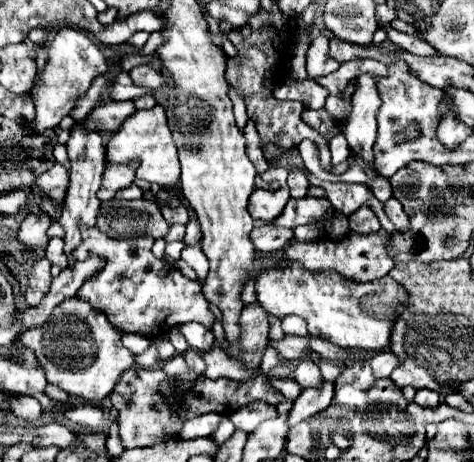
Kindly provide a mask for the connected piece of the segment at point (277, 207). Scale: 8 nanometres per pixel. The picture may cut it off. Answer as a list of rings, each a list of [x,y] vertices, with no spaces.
[[[255,189],[253,195],[249,197],[249,215],[253,219],[273,221],[277,215],[281,215],[287,201],[289,201],[287,189],[279,189],[279,191]]]

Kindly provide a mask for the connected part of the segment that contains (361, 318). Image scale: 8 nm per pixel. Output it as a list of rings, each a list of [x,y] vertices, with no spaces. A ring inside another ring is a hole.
[[[273,265],[259,273],[257,301],[279,319],[285,315],[303,317],[311,335],[321,335],[341,347],[383,351],[389,345],[395,319],[405,311],[409,297],[405,287],[389,275],[373,283],[357,283],[337,273],[311,273],[301,265]]]

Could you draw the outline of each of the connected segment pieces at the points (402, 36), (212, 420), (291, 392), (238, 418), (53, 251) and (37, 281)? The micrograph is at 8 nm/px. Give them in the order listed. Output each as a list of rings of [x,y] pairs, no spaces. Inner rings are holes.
[[[379,23],[379,29],[383,29],[387,33],[387,39],[393,41],[397,47],[413,53],[413,55],[437,55],[437,51],[423,39],[411,35],[411,33],[403,33],[393,29],[389,23]]]
[[[209,413],[209,415],[199,415],[191,421],[185,421],[183,431],[179,433],[181,439],[195,439],[195,437],[205,437],[205,435],[213,435],[213,431],[217,429],[219,421],[223,417],[217,413]]]
[[[273,379],[273,385],[277,387],[277,391],[283,393],[285,399],[293,401],[299,393],[301,393],[301,387],[293,381],[293,379]]]
[[[263,401],[249,403],[231,413],[233,425],[245,433],[253,433],[259,427],[259,423],[263,423],[265,419],[273,419],[273,417],[277,417],[275,407],[269,403],[263,403]]]
[[[53,237],[45,249],[45,257],[53,263],[53,265],[59,265],[61,269],[67,267],[67,257],[63,253],[63,239],[59,237]]]
[[[41,259],[35,263],[31,275],[29,275],[29,287],[25,293],[25,301],[31,307],[37,307],[41,303],[41,299],[45,297],[45,293],[49,291],[49,283],[51,283],[51,263],[47,259]]]

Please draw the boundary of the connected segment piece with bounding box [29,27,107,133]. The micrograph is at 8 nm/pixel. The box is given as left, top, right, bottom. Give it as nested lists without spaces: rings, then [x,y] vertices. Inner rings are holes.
[[[59,27],[57,35],[49,43],[49,61],[43,69],[41,83],[31,91],[35,103],[35,119],[29,125],[29,131],[43,133],[45,129],[53,129],[61,123],[65,115],[75,107],[77,99],[83,97],[91,85],[91,81],[107,71],[107,59],[103,57],[99,45],[81,29],[75,27]]]

